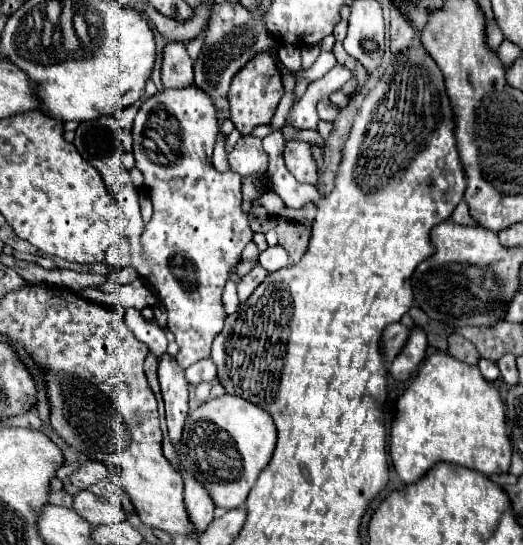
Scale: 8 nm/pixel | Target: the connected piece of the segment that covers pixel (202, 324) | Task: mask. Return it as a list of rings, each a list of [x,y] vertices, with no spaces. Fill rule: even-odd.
[[[190,84],[190,86],[184,86],[184,88],[166,88],[150,98],[146,98],[134,118],[134,126],[132,126],[132,138],[134,138],[134,158],[136,158],[136,168],[142,172],[144,176],[144,190],[148,190],[148,198],[152,200],[152,206],[154,206],[154,216],[152,220],[148,222],[148,226],[144,228],[144,234],[142,234],[142,258],[146,262],[146,266],[150,268],[150,276],[146,276],[146,282],[148,286],[154,286],[160,302],[166,306],[168,310],[168,328],[174,332],[176,336],[176,342],[180,346],[178,354],[176,354],[176,360],[182,368],[188,368],[192,366],[194,362],[202,360],[202,358],[208,358],[210,356],[210,344],[214,340],[216,334],[222,332],[224,328],[224,320],[226,320],[226,310],[224,310],[224,304],[222,304],[222,290],[224,290],[224,284],[226,280],[232,276],[232,270],[236,268],[236,264],[240,262],[240,254],[244,250],[244,246],[252,240],[252,230],[250,230],[250,224],[248,224],[248,218],[246,214],[242,212],[242,192],[240,192],[240,176],[220,176],[216,170],[214,170],[214,164],[212,164],[212,150],[214,150],[214,144],[216,144],[216,138],[218,138],[218,132],[220,132],[220,126],[218,126],[218,112],[216,112],[216,106],[214,102],[210,100],[210,96],[206,96],[204,90],[200,90],[196,84]]]

